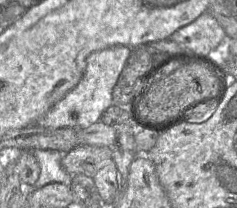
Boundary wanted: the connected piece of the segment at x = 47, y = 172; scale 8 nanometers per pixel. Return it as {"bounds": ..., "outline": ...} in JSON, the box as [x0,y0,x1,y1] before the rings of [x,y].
{"bounds":[31,150,72,189],"outline":[[[56,150],[32,151],[39,168],[39,178],[31,189],[40,189],[50,183],[62,183],[70,187],[72,176],[68,174],[61,165],[63,153]]]}

